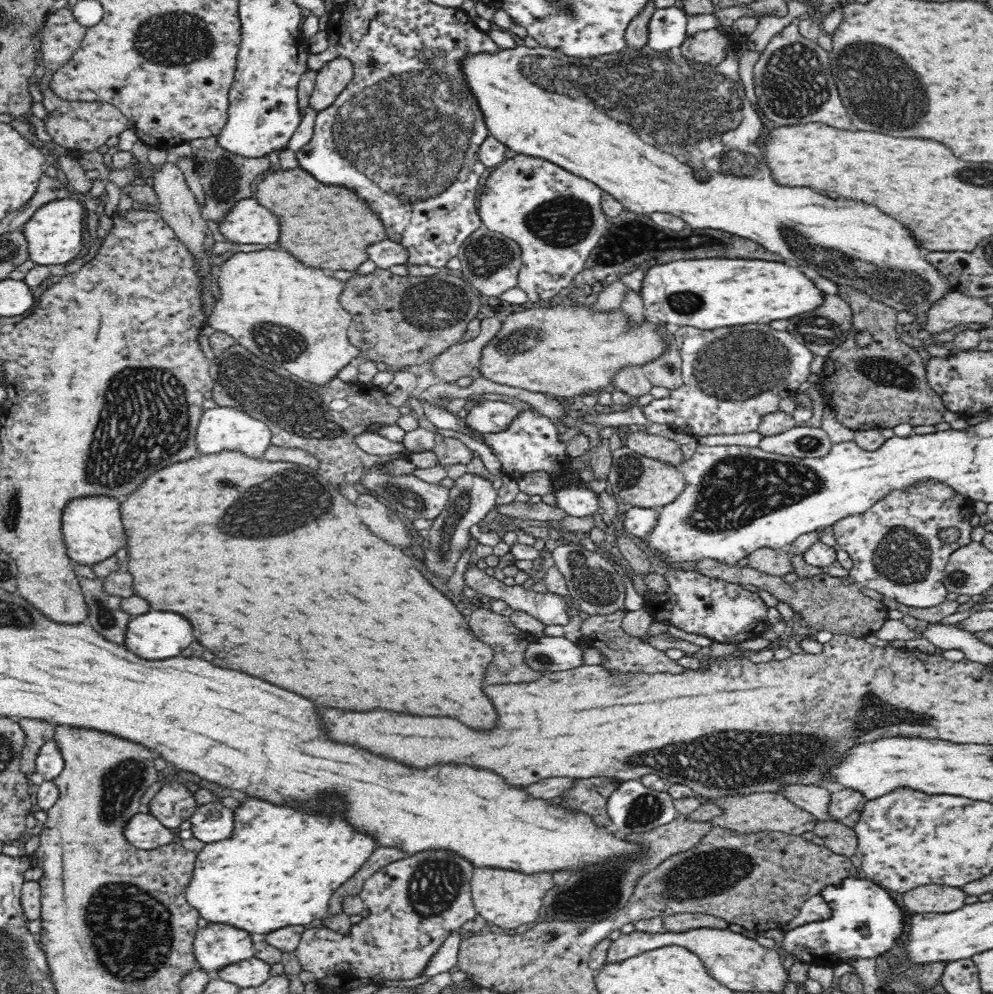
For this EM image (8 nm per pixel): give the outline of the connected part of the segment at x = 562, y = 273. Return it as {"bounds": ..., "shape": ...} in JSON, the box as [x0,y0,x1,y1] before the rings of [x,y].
{"bounds":[477,154,607,304],"shape":[[[524,154],[505,160],[486,178],[486,183],[482,186],[477,199],[478,216],[488,230],[503,234],[518,243],[522,266],[516,287],[528,295],[529,304],[551,300],[567,288],[586,266],[588,254],[594,250],[600,237],[607,231],[607,218],[600,204],[602,193],[603,190],[593,182],[570,174],[570,171],[546,159]]]}

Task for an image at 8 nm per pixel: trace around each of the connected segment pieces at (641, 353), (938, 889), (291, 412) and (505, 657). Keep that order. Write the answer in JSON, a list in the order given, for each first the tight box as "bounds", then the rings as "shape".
[{"bounds":[478,306,664,398],"shape":[[[590,306],[562,308],[516,309],[506,316],[498,334],[482,347],[478,374],[494,383],[529,390],[530,392],[543,392],[559,398],[574,398],[592,393],[611,383],[615,370],[621,366],[635,364],[644,365],[646,361],[657,357],[664,348],[662,337],[656,333],[656,324],[648,320],[638,329],[628,327],[625,314],[620,311],[598,314]]]},{"bounds":[897,885,964,916],"shape":[[[925,885],[897,895],[908,916],[926,913],[948,913],[964,906],[964,892],[960,887]]]},{"bounds":[209,345,402,485],"shape":[[[240,345],[217,354],[210,363],[209,377],[213,382],[212,401],[217,407],[234,407],[252,418],[265,422],[271,430],[272,445],[300,448],[316,454],[316,459],[320,461],[318,473],[335,485],[342,483],[343,480],[354,484],[360,481],[366,470],[375,464],[392,457],[402,457],[399,454],[383,457],[368,455],[358,449],[352,441],[356,434],[376,432],[381,426],[394,425],[394,421],[400,416],[398,408],[388,405],[383,389],[362,382],[344,383],[337,377],[332,377],[325,385],[315,385],[295,377],[286,369],[274,369],[272,365]]]},{"bounds":[467,607,542,684],"shape":[[[480,607],[470,614],[467,620],[467,626],[469,626],[471,633],[480,640],[480,642],[486,643],[492,649],[492,662],[490,662],[490,666],[486,668],[484,682],[490,682],[490,684],[530,682],[542,674],[542,672],[532,670],[523,662],[526,645],[530,644],[536,636],[516,628],[509,617],[492,613],[489,609]]]}]

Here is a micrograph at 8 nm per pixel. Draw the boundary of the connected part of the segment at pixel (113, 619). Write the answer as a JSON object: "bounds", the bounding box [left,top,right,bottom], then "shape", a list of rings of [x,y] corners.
{"bounds":[79,577,131,646],"shape":[[[79,577],[80,590],[88,607],[88,618],[83,622],[108,642],[124,646],[125,634],[131,615],[120,612],[121,597],[110,596],[102,590],[102,579]]]}

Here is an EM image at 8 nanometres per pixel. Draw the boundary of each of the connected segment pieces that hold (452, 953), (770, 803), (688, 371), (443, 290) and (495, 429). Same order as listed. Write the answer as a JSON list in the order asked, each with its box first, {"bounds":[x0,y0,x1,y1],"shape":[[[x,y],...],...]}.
[{"bounds":[419,929,463,978],"shape":[[[461,929],[451,930],[444,940],[444,944],[430,957],[419,976],[432,978],[442,974],[455,966],[460,943],[463,941]]]},{"bounds":[710,792,818,836],"shape":[[[757,792],[745,795],[717,796],[713,799],[714,805],[720,807],[720,814],[710,820],[713,827],[734,830],[740,834],[756,834],[758,832],[784,832],[798,836],[812,831],[818,824],[818,819],[810,812],[795,806],[781,794],[775,792]]]},{"bounds":[640,324,813,437],"shape":[[[742,324],[715,330],[678,327],[674,329],[674,334],[682,357],[683,385],[672,390],[669,398],[654,399],[640,409],[650,423],[667,424],[676,433],[690,432],[700,437],[712,434],[742,434],[757,430],[765,414],[780,411],[779,403],[782,398],[795,398],[798,386],[810,374],[813,352],[787,330],[774,330],[769,324]]]},{"bounds":[339,268,480,371],"shape":[[[377,268],[368,276],[354,276],[345,283],[345,290],[339,302],[353,321],[348,330],[349,343],[359,349],[359,354],[366,354],[367,360],[386,364],[391,371],[400,370],[404,366],[412,366],[429,362],[448,347],[461,343],[462,336],[470,320],[474,319],[480,308],[478,292],[468,285],[458,273],[443,269],[435,276],[416,277],[394,276],[388,269]]]},{"bounds":[466,400,520,433],"shape":[[[486,400],[474,406],[466,416],[469,428],[479,433],[498,433],[510,428],[510,424],[520,415],[512,404],[506,402],[491,402]]]}]

